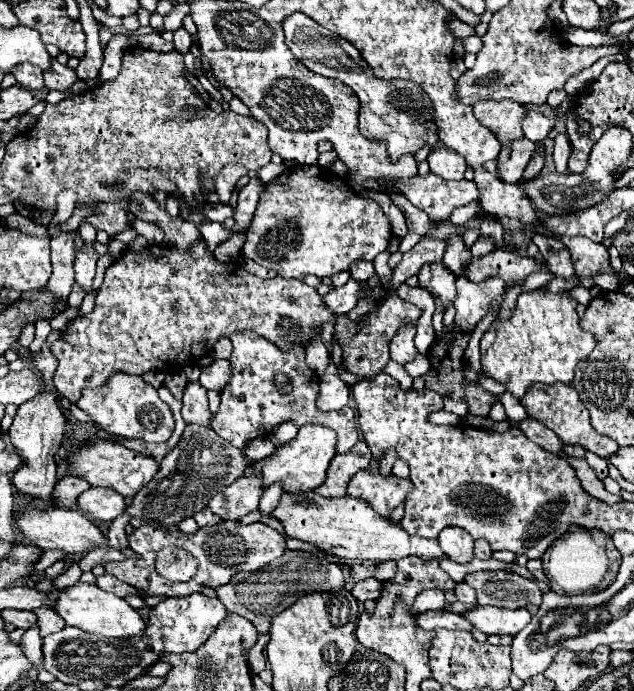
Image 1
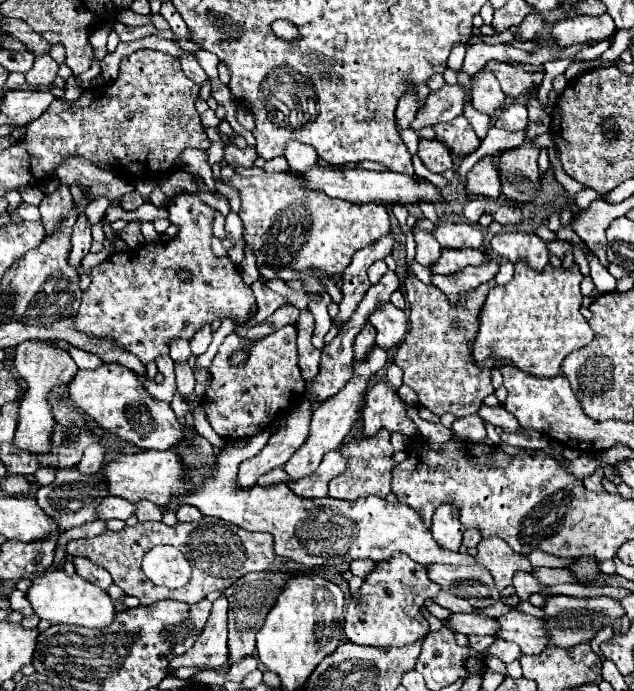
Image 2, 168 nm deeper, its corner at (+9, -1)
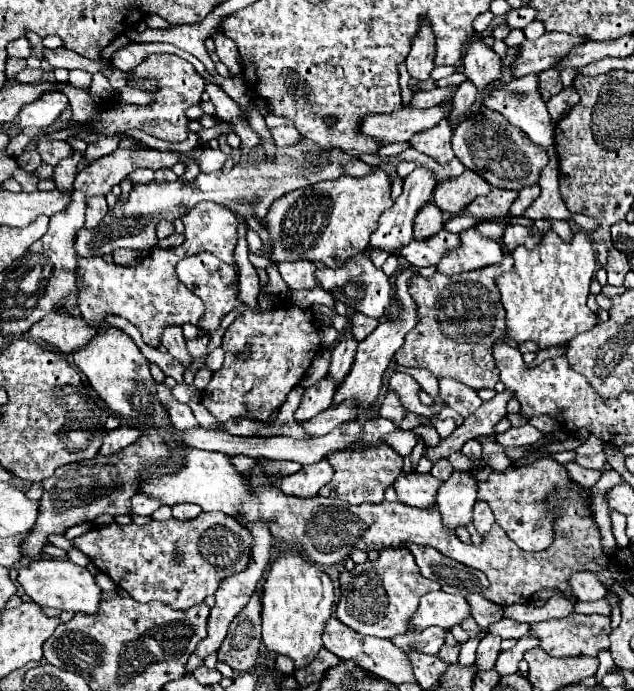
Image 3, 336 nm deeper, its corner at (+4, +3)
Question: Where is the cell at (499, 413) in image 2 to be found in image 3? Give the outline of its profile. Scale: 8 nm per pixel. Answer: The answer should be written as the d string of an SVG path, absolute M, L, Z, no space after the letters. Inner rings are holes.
M441 378L439 380L439 396L457 410L463 418L473 414L481 406L481 398L473 388L467 388L465 384L453 380L453 378Z

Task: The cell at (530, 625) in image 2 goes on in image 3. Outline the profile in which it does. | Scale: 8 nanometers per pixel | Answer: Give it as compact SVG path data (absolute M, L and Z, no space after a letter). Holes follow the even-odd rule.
M571 614L567 618L557 620L545 620L531 624L533 634L541 638L541 648L555 658L565 656L597 656L601 650L609 650L609 632L611 632L611 620L607 616L599 614Z

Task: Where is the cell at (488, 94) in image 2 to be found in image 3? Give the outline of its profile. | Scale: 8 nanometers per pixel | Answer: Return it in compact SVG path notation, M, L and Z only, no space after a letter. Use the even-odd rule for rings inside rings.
M471 40L467 44L463 66L465 66L463 70L465 76L479 90L485 90L489 84L493 84L501 76L501 58L483 40Z

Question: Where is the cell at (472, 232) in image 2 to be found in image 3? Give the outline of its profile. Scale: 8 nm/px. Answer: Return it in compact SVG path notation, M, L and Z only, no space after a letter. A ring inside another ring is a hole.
M483 222L483 224L477 224L475 228L479 234L483 234L491 240L499 240L503 236L503 224L499 224L499 222Z

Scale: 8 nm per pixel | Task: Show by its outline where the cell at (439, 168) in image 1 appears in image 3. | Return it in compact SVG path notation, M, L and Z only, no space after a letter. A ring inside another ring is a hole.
M441 120L437 126L429 128L427 132L419 132L419 134L411 136L409 144L415 150L431 156L439 164L447 164L449 160L455 158L455 154L451 150L451 134L453 134L453 130L451 130L449 122Z

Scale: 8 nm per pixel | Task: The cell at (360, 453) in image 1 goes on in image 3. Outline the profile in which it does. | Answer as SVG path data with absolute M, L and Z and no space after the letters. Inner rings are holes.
M321 460L311 466L303 466L301 472L285 476L281 480L281 492L289 496L301 496L301 498L313 498L317 496L319 488L325 486L333 478L333 468L327 460Z

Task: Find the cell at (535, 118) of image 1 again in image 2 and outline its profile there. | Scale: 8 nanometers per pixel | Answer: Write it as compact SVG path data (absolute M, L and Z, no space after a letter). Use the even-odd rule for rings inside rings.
M512 104L508 108L504 108L496 120L494 120L496 128L508 130L508 132L520 132L528 126L528 110L522 104Z

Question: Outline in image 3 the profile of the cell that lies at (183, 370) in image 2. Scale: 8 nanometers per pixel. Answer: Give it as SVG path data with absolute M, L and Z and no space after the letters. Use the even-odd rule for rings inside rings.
M165 326L165 332L161 334L161 344L167 348L171 356L175 356L183 366L191 364L191 356L185 348L185 336L181 326Z

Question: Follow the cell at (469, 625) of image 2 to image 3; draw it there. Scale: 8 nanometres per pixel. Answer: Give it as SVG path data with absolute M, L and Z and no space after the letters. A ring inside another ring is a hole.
M501 618L499 622L495 622L489 632L491 634L497 634L501 638L515 638L519 640L521 636L525 636L529 632L529 624L521 624L521 622L515 622L515 620L509 620L509 618Z

